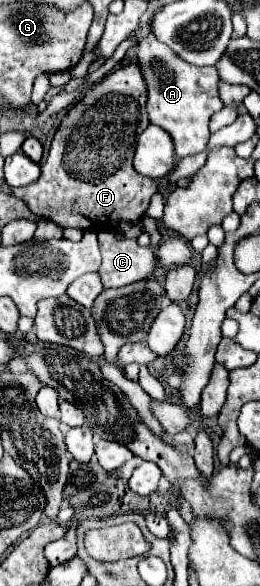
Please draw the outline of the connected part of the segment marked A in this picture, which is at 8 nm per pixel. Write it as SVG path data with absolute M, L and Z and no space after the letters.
M146 35L138 45L138 65L142 67L148 85L148 115L150 121L170 133L176 147L176 157L184 159L206 151L210 139L210 117L224 107L218 97L218 71L216 67L196 67L184 63L154 35Z

